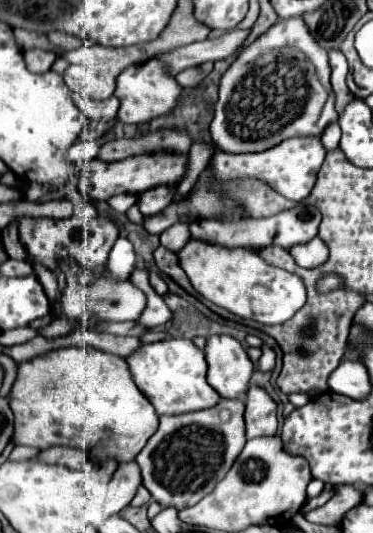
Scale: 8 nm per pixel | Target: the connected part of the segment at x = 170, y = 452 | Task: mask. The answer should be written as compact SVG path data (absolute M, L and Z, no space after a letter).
M223 398L213 408L177 416L159 416L157 432L135 458L141 466L143 486L147 486L153 500L183 510L205 498L209 490L225 478L247 442L243 408L245 404L241 400Z

